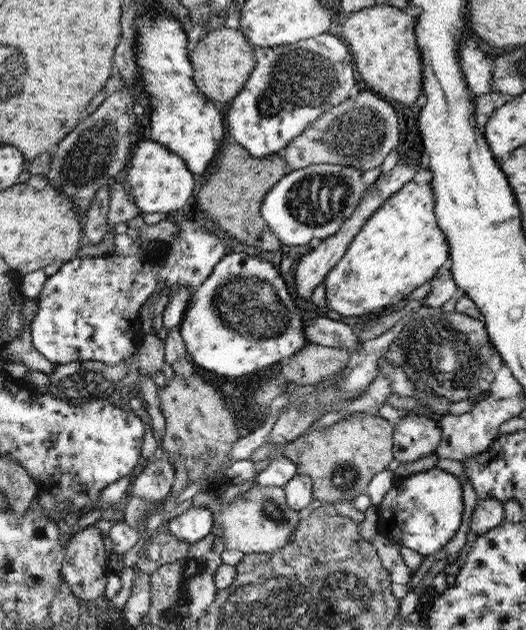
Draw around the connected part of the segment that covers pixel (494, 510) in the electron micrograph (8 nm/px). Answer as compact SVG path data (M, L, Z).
M478 497L470 515L469 527L477 535L482 535L502 524L505 519L502 501L493 497Z

